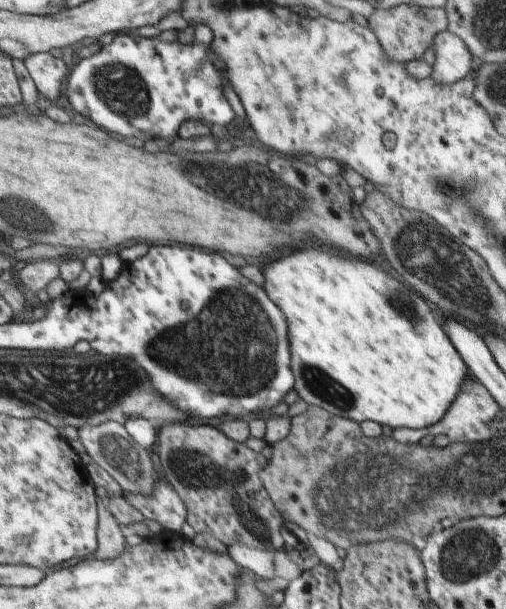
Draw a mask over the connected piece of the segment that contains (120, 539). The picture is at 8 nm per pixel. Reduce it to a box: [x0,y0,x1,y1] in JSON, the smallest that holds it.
[92,498,126,560]

